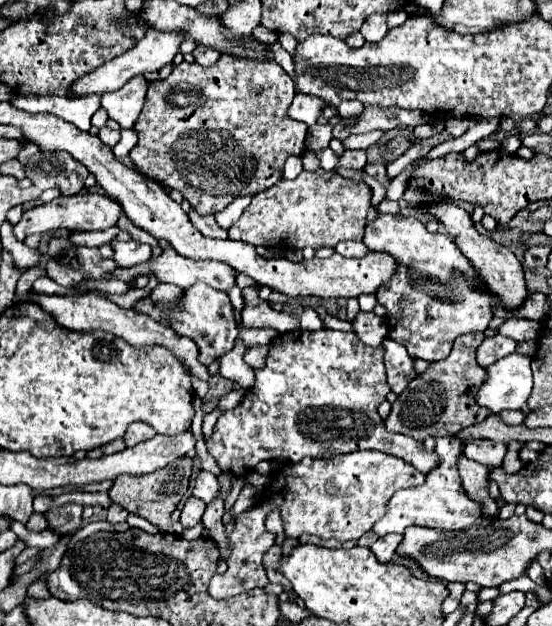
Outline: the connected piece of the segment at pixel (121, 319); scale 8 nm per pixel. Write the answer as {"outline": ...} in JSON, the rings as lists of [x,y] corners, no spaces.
{"outline":[[[85,293],[85,295],[29,295],[27,299],[39,303],[47,313],[51,313],[55,317],[55,321],[61,327],[67,327],[71,331],[103,329],[107,333],[123,337],[133,347],[147,347],[147,345],[149,347],[163,347],[163,349],[171,351],[179,361],[183,361],[189,367],[193,377],[197,377],[201,381],[211,379],[209,367],[199,363],[199,347],[195,343],[191,343],[191,339],[175,335],[175,331],[171,331],[171,327],[165,327],[163,323],[151,319],[149,315],[143,315],[135,309],[121,309],[119,305],[107,301],[105,297],[99,297],[95,293]]]}

